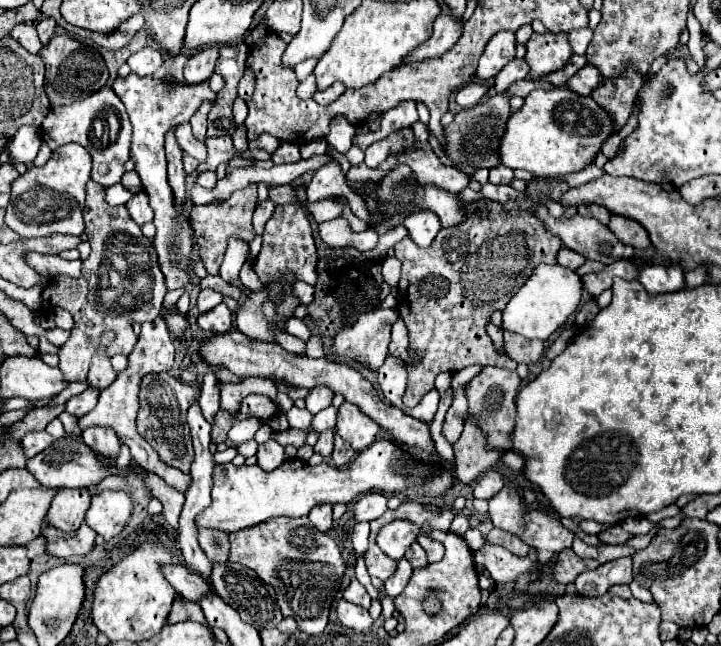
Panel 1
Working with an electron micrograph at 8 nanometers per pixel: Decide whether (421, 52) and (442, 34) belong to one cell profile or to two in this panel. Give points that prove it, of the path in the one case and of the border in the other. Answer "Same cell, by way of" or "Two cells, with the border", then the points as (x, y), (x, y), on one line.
Same cell, by way of (437, 46)

